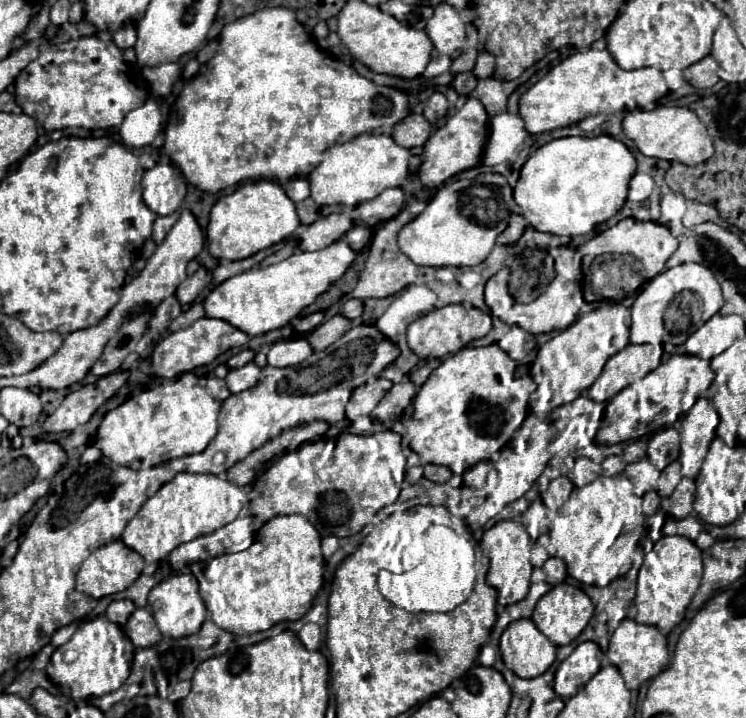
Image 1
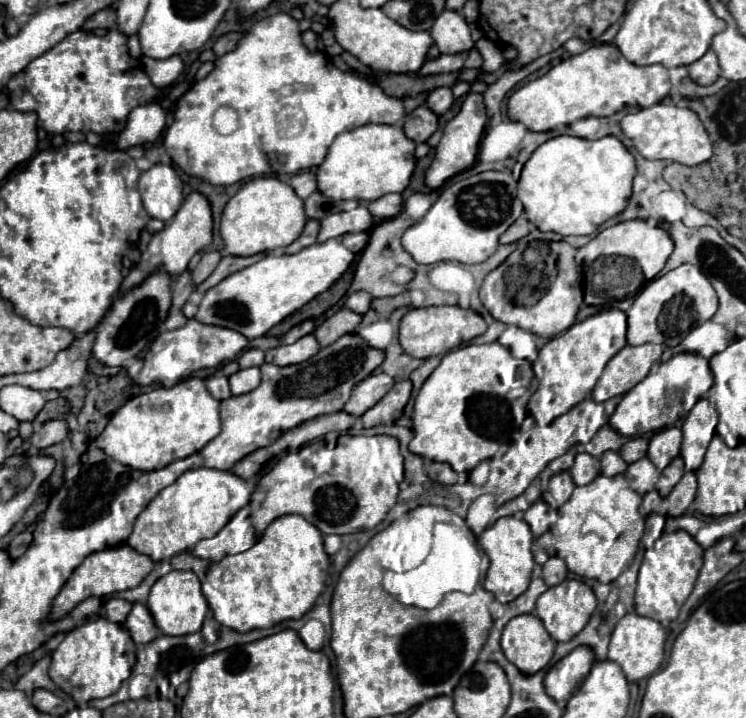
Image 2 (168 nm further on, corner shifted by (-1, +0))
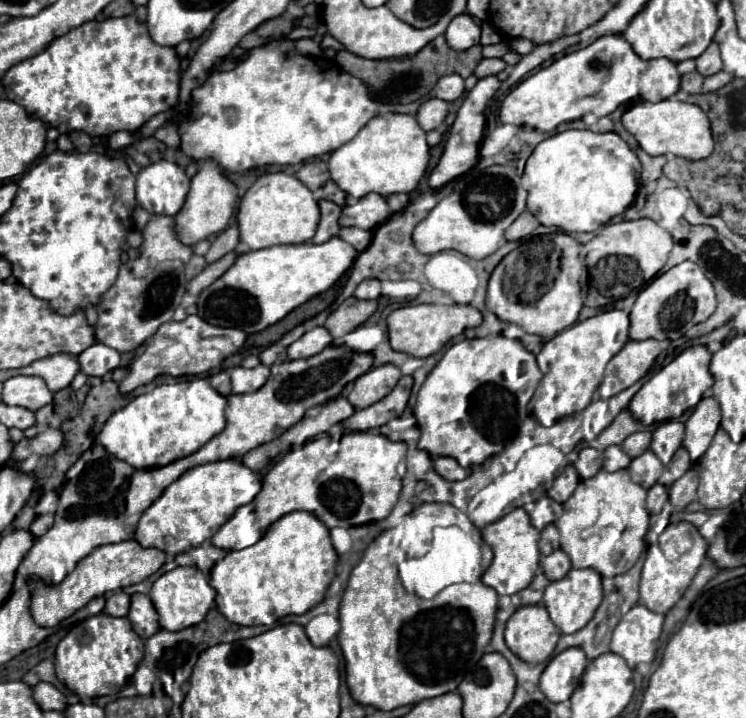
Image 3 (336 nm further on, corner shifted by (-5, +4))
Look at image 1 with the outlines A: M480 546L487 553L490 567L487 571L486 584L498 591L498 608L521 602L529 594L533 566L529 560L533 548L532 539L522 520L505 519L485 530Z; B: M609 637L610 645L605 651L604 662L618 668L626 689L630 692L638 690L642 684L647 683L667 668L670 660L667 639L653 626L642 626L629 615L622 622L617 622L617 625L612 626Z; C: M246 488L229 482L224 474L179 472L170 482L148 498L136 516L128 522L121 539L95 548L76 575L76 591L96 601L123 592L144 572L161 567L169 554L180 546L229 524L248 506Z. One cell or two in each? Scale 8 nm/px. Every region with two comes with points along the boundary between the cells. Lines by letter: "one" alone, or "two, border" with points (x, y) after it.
A: one
B: one
C: two, border (120, 540), (139, 556), (146, 570)

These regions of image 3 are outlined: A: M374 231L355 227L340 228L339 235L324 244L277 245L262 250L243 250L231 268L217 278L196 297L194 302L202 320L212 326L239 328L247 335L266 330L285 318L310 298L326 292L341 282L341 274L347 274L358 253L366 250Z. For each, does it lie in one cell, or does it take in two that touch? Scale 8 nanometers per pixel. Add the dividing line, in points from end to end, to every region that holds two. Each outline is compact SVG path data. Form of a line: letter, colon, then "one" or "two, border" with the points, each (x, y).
A: two, border (338, 237), (347, 241), (358, 252)

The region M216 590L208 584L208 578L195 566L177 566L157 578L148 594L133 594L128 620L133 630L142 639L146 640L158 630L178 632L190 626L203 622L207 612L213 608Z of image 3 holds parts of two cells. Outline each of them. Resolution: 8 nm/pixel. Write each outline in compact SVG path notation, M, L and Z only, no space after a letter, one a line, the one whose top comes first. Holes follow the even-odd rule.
M177 566L157 578L149 596L159 615L160 629L178 632L203 622L207 612L213 608L216 590L208 584L208 578L195 566Z
M137 593L130 598L131 604L127 618L135 633L146 640L160 630L159 615L148 594Z

